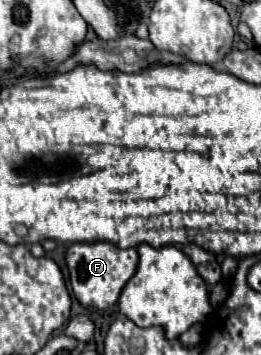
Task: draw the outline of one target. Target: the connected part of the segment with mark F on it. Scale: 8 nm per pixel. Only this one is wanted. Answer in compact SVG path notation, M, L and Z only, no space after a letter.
M80 242L68 248L66 264L70 270L70 286L76 300L84 308L106 310L118 302L122 288L134 276L138 266L138 252L136 248L122 250L112 242Z

